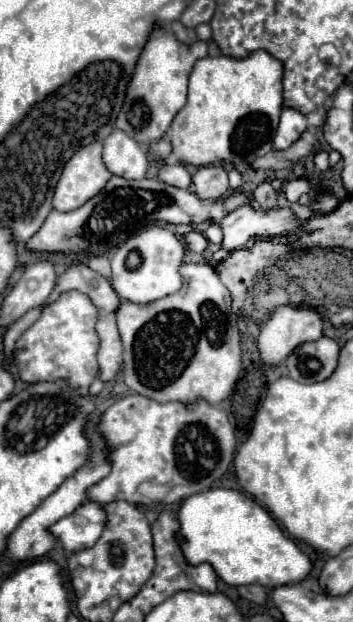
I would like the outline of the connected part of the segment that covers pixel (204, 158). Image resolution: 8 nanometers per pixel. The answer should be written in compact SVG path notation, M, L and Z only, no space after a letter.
M253 52L249 58L235 60L227 56L217 58L201 58L195 62L193 72L189 76L189 98L187 104L173 118L173 124L167 132L167 140L171 142L171 154L167 156L167 164L193 164L197 168L211 166L217 162L231 164L239 172L247 170L257 156L271 152L271 136L277 130L279 114L281 114L281 76L283 66L269 52Z

